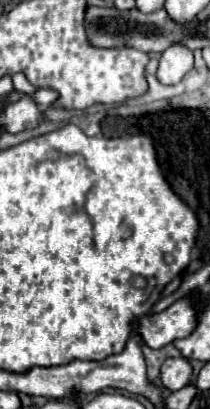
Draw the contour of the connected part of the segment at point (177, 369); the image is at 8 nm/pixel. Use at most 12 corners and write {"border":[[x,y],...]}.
{"border":[[184,357],[166,359],[160,367],[162,385],[178,391],[190,383],[192,367]]}

